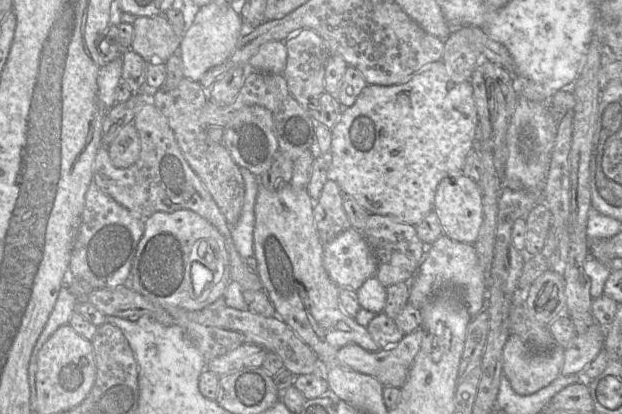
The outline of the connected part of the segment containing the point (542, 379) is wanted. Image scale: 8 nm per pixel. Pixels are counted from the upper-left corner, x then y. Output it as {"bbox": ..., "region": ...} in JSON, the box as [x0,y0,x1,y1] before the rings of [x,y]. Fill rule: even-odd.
{"bbox":[502,334,565,395],"region":[[[511,334],[502,351],[502,372],[513,390],[519,395],[531,395],[548,386],[560,374],[565,348],[556,343],[550,350],[539,353],[519,336]]]}

